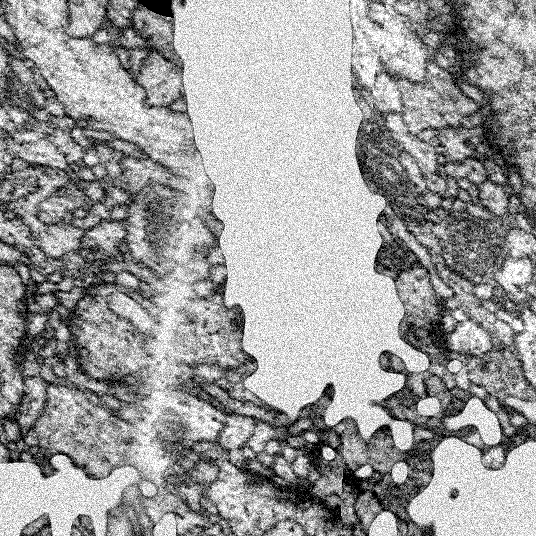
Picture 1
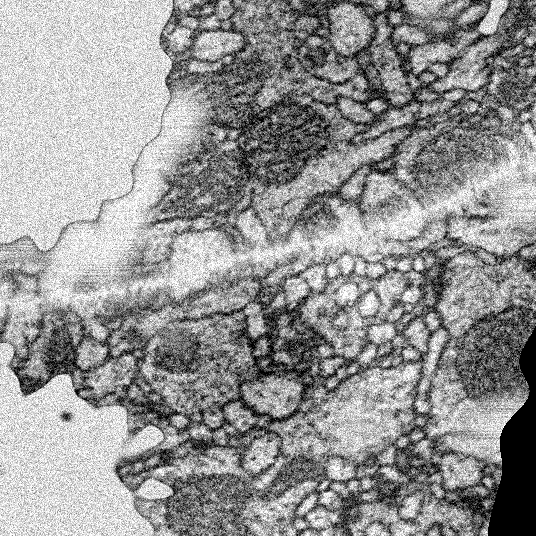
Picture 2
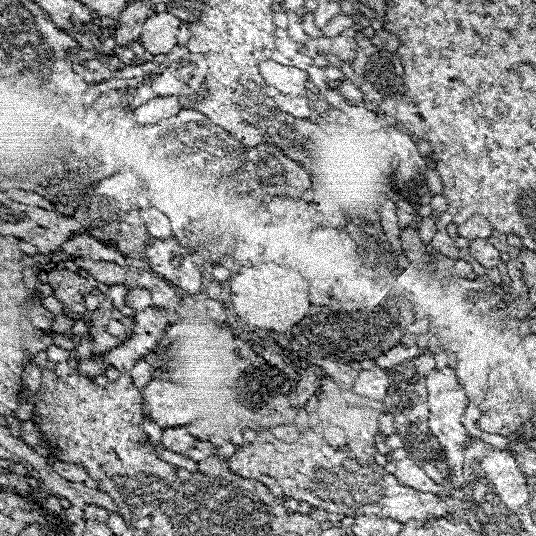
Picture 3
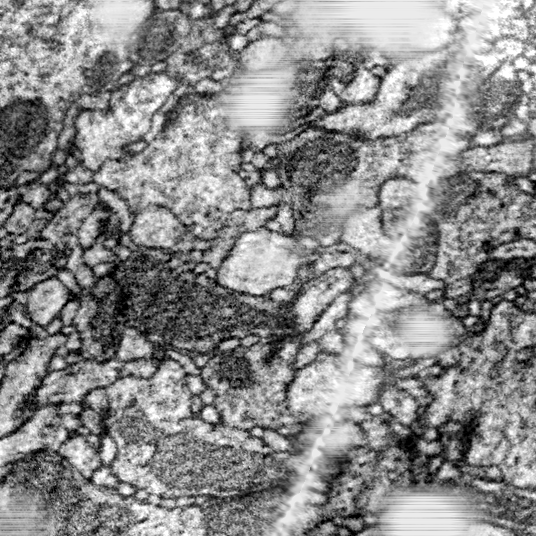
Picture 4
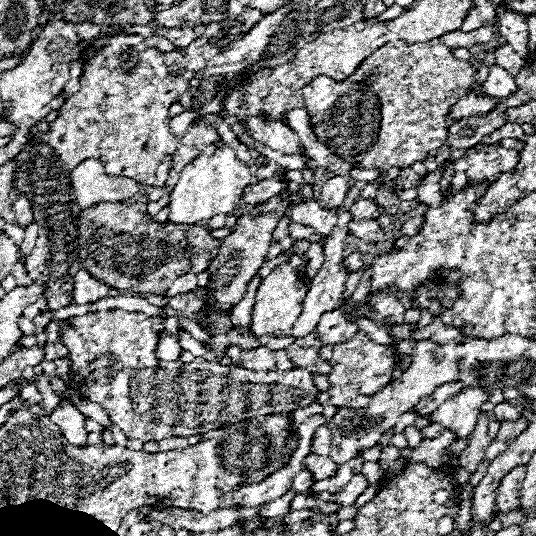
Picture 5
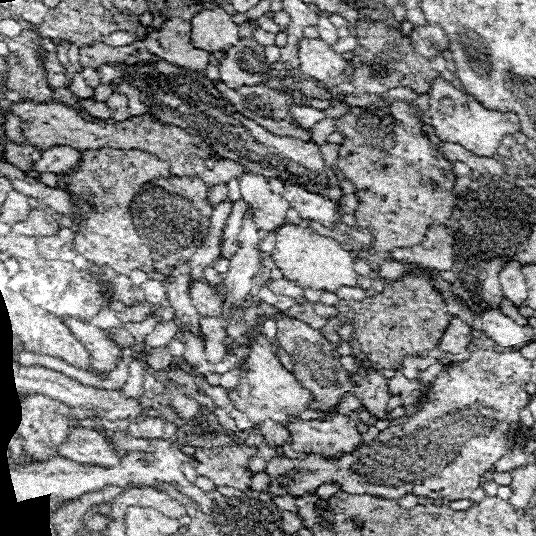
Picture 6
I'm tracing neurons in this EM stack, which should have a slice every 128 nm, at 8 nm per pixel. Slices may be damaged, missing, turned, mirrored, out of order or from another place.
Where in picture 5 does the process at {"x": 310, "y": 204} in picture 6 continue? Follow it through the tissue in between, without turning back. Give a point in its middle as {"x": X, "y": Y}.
{"x": 198, "y": 135}

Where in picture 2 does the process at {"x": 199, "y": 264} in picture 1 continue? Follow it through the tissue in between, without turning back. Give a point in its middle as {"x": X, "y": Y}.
{"x": 296, "y": 289}

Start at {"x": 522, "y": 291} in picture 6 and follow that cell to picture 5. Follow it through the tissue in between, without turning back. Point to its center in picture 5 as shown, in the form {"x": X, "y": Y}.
{"x": 22, "y": 210}

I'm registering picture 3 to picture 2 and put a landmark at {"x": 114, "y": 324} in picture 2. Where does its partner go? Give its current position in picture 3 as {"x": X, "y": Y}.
{"x": 351, "y": 359}

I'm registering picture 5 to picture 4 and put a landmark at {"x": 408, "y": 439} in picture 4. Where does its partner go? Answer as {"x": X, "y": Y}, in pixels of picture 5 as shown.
{"x": 383, "y": 316}

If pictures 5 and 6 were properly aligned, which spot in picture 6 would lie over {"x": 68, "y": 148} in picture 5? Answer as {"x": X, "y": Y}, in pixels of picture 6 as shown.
{"x": 452, "y": 204}

